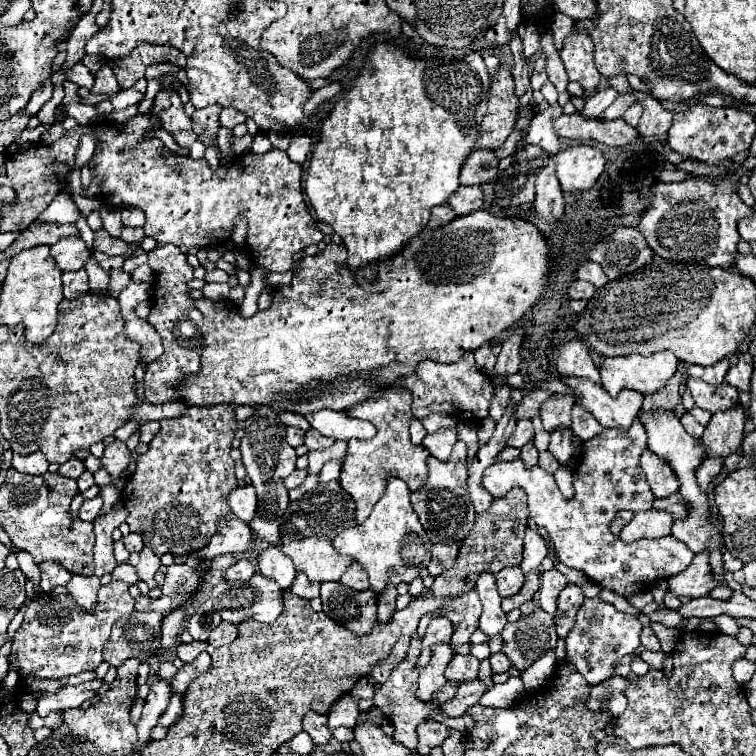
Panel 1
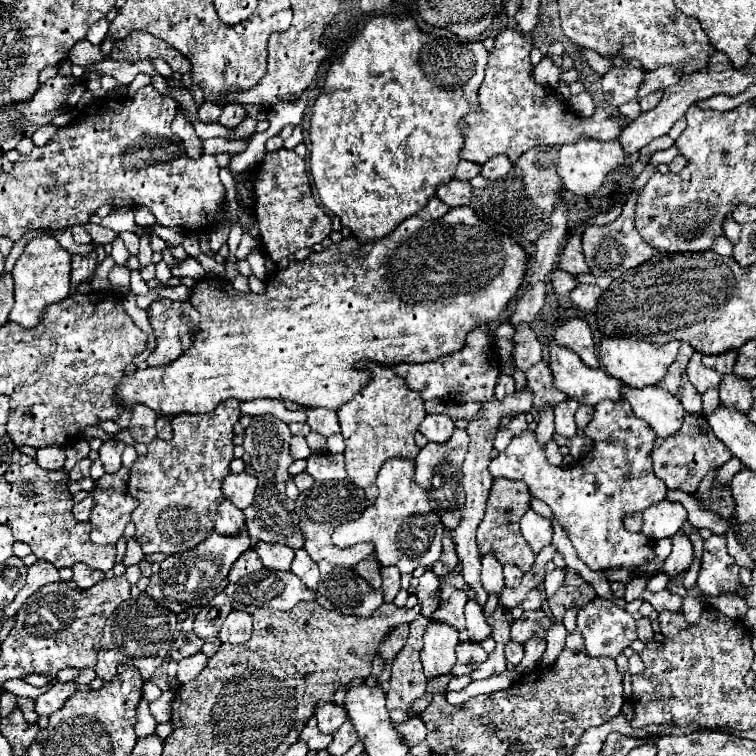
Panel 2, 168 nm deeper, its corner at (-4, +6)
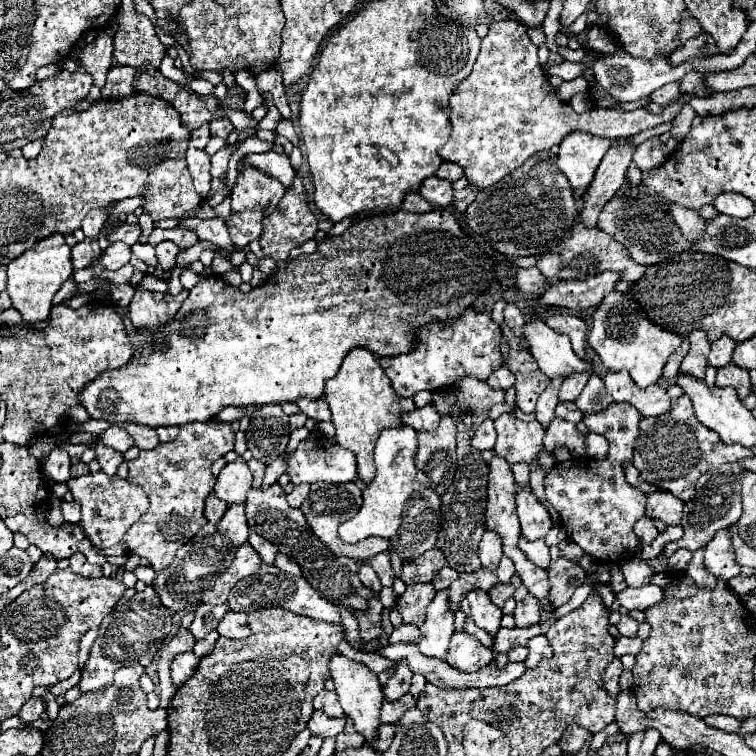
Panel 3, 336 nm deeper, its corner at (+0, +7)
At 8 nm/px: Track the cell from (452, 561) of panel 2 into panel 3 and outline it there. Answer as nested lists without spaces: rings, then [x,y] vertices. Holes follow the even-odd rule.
[[[432,547],[432,549],[426,551],[424,555],[420,555],[420,559],[416,559],[416,563],[404,563],[402,581],[404,581],[406,585],[432,581],[434,575],[436,575],[444,565],[446,565],[444,553],[442,553],[438,547]]]

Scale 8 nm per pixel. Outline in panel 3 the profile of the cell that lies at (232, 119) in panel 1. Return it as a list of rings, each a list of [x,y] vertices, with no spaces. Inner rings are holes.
[[[214,119],[214,121],[210,123],[210,131],[212,131],[212,135],[222,137],[222,139],[226,139],[228,133],[230,133],[232,129],[234,129],[234,127],[232,127],[232,123],[230,123],[228,119]]]

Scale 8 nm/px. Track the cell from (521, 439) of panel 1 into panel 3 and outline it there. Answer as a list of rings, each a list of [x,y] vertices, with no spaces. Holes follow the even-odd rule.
[[[486,419],[476,435],[472,437],[472,447],[480,449],[480,451],[486,451],[486,449],[494,449],[494,443],[496,443],[496,429],[494,429],[494,421],[492,419]]]

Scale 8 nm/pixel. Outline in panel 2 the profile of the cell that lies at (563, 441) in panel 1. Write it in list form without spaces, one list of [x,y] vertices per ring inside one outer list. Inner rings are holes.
[[[566,398],[564,402],[554,406],[556,414],[556,434],[572,438],[576,434],[576,424],[574,424],[574,412],[578,408],[578,402],[572,398]]]

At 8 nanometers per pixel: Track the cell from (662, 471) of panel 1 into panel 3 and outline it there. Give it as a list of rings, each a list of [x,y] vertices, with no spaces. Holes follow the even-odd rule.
[[[682,395],[678,399],[672,399],[672,411],[668,415],[644,417],[640,421],[640,439],[636,441],[634,449],[634,467],[640,471],[644,481],[650,481],[658,489],[670,491],[682,501],[688,501],[692,499],[694,485],[702,473],[716,469],[722,463],[734,463],[742,457],[752,455],[752,449],[720,443],[718,435],[696,419],[692,401]]]

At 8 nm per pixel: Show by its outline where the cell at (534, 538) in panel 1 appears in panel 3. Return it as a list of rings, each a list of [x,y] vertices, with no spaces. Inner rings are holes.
[[[530,487],[516,489],[516,505],[518,505],[522,537],[526,541],[544,539],[552,527],[552,519],[548,515],[548,511],[542,507],[542,503],[532,495]]]

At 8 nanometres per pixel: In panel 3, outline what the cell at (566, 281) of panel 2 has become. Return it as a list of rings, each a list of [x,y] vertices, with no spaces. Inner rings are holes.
[[[536,267],[520,269],[516,273],[516,287],[526,293],[542,295],[548,291],[548,279],[544,275],[540,275],[540,271],[536,271]]]

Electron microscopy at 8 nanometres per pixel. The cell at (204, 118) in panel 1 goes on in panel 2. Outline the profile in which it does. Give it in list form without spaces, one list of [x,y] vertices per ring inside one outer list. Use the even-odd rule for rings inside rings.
[[[202,104],[200,108],[198,108],[198,116],[204,120],[204,122],[212,122],[214,118],[218,118],[220,116],[220,110],[218,110],[220,106],[218,104]]]

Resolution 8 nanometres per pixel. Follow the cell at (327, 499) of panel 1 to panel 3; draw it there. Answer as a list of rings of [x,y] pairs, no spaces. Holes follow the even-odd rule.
[[[348,481],[348,483],[314,483],[314,485],[310,485],[310,493],[304,499],[300,511],[304,513],[308,525],[312,527],[318,541],[322,541],[334,555],[346,555],[346,557],[352,557],[358,561],[366,561],[368,557],[374,557],[380,551],[388,551],[388,539],[364,539],[364,541],[354,543],[354,545],[348,545],[336,533],[336,529],[342,521],[352,519],[356,515],[356,511],[360,509],[360,503],[362,503],[362,489],[354,481]]]

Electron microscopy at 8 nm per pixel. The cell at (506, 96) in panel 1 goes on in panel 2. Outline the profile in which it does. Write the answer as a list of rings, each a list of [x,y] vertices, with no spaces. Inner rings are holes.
[[[514,28],[502,30],[494,40],[494,50],[488,54],[488,66],[484,82],[478,90],[478,108],[464,116],[464,146],[460,158],[486,164],[494,156],[508,156],[512,164],[520,154],[532,150],[534,146],[554,146],[554,144],[574,144],[580,136],[592,136],[596,140],[614,140],[626,128],[624,118],[598,108],[594,116],[582,118],[574,114],[566,102],[562,102],[552,88],[534,82],[534,66],[530,62],[530,52],[534,40]]]

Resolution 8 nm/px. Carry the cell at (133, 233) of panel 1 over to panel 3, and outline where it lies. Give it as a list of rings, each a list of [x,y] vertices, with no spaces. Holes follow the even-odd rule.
[[[162,241],[156,245],[156,257],[158,257],[158,265],[166,271],[174,265],[174,257],[180,249],[172,243],[172,241]]]

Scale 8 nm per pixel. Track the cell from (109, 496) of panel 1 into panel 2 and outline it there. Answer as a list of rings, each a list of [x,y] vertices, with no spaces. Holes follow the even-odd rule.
[[[106,440],[98,454],[100,454],[100,462],[104,464],[104,470],[106,472],[116,472],[120,466],[122,466],[122,450],[124,450],[124,444],[122,442],[114,442],[114,440]]]

